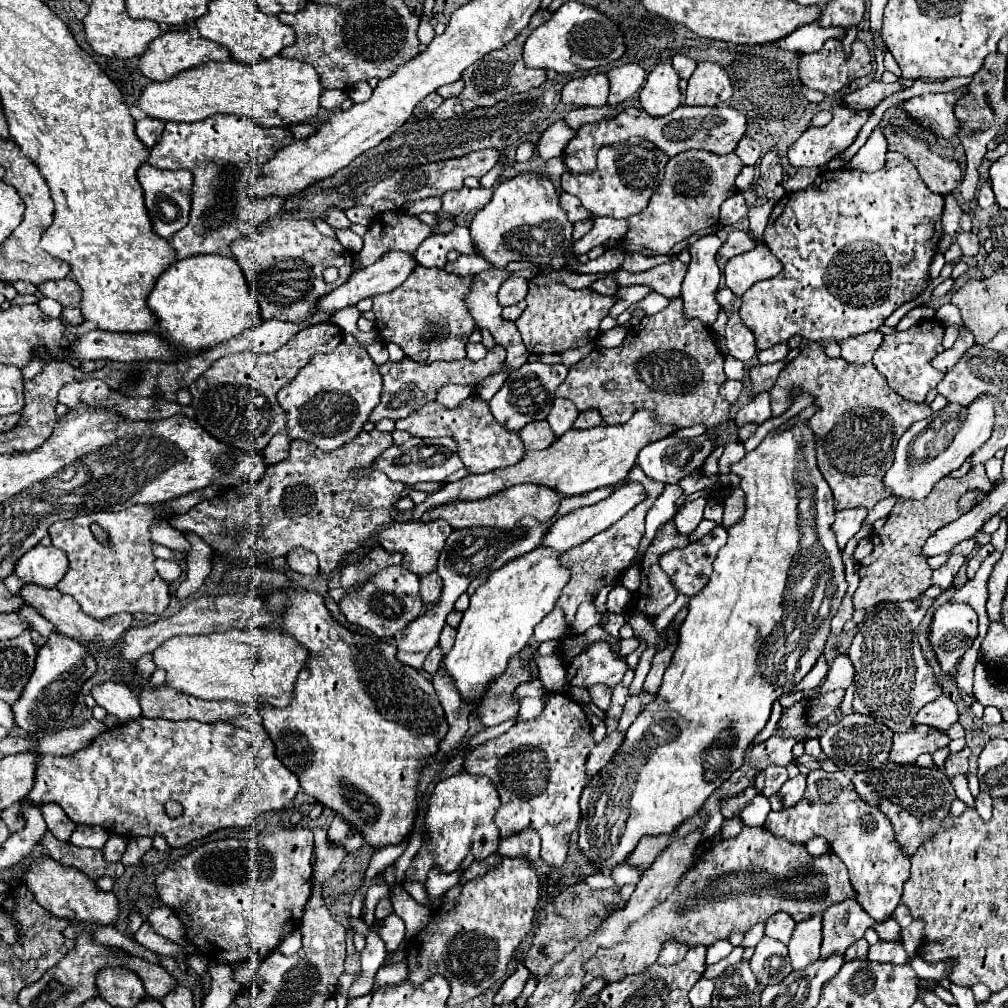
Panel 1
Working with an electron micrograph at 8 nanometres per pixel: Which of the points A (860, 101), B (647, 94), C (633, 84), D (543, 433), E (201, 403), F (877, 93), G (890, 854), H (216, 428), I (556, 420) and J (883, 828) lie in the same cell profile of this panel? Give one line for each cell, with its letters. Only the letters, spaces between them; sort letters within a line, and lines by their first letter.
A F
B
C
D
E H
G J
I

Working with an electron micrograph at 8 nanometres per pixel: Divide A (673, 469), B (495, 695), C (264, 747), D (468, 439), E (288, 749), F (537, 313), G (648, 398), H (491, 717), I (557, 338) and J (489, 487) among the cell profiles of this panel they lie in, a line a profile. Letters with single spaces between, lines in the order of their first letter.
A
B H
C
D
E
F I
G
J

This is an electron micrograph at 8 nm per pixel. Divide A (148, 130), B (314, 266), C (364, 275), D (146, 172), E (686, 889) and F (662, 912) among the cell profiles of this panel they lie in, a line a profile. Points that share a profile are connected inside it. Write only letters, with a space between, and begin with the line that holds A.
A
B
C
D
E F

